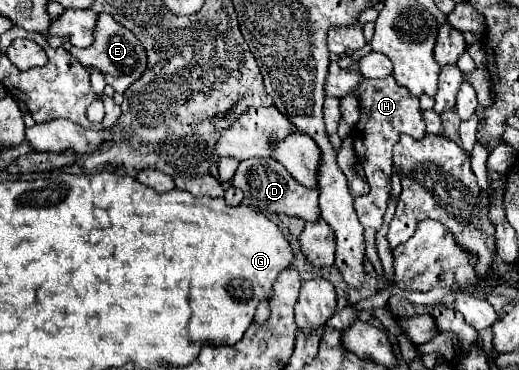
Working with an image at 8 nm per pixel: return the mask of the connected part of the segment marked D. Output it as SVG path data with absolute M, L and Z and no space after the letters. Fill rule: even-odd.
M254 158L244 160L238 166L236 176L232 178L232 184L244 192L244 204L260 208L260 212L270 214L286 214L294 218L302 218L304 222L316 222L320 218L318 210L318 190L310 190L302 186L280 162L274 158ZM264 166L264 170L262 170Z

